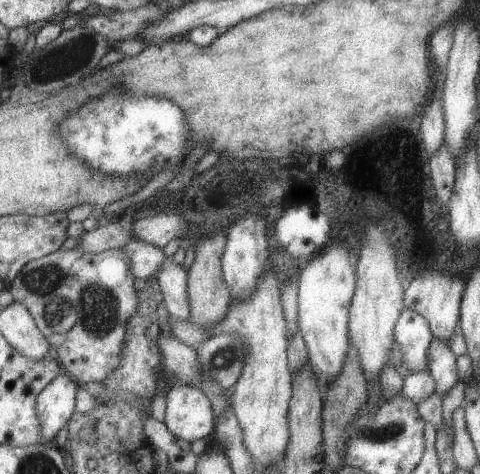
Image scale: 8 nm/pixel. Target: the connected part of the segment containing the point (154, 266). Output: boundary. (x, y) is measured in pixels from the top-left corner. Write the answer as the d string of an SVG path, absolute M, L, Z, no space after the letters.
M135 239L129 240L121 248L121 252L127 256L129 270L136 279L155 277L157 270L161 268L161 262L165 260L165 254L160 248Z

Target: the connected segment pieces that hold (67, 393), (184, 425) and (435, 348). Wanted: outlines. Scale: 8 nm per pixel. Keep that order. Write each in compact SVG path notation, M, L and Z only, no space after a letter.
M57 374L36 396L35 410L39 420L41 444L53 445L55 434L74 413L75 390L79 386L66 374Z
M173 386L165 397L162 422L173 436L191 443L213 432L215 418L211 404L197 387Z
M433 336L427 348L427 368L435 382L434 392L439 397L442 397L447 390L455 386L458 380L461 380L455 359L449 346Z

